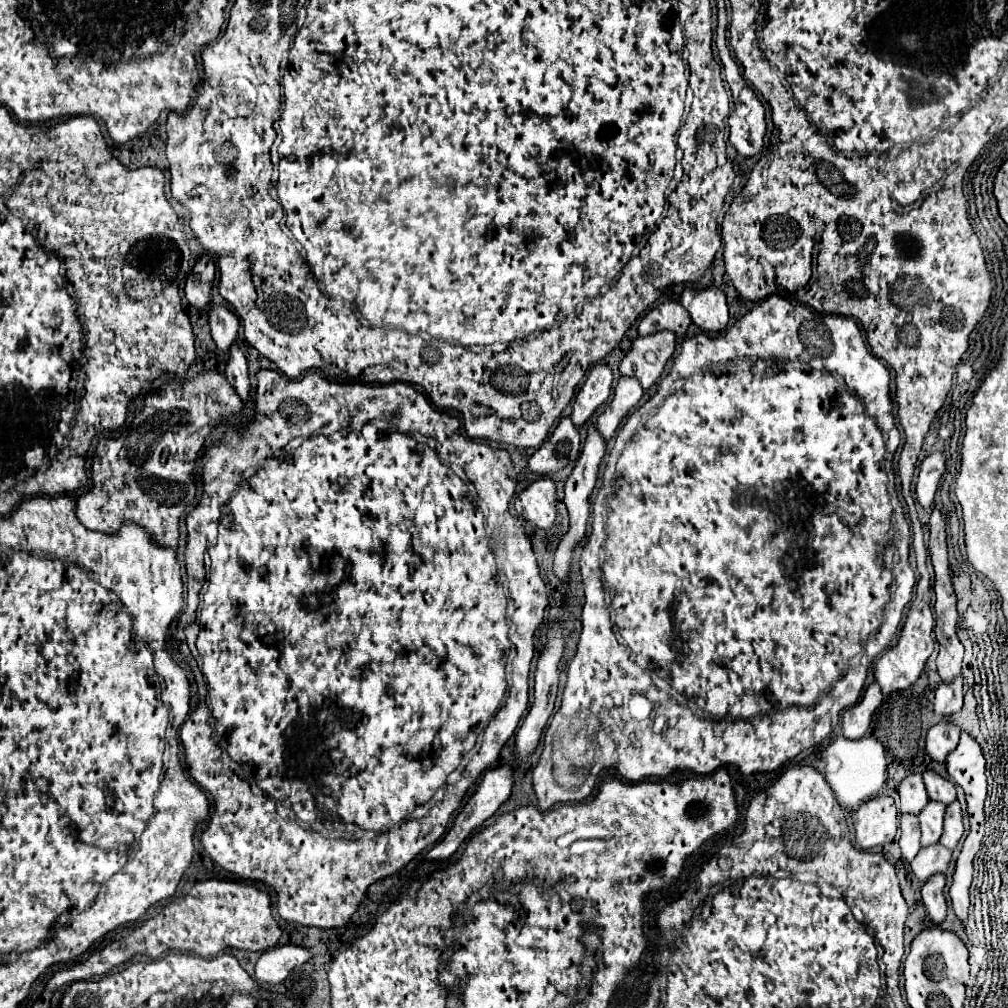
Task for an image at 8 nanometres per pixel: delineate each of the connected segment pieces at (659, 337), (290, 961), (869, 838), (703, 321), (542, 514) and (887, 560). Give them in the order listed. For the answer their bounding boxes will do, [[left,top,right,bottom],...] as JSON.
[[619,331,675,389],[255,945,311,987],[853,797,899,849],[681,287,729,331],[515,475,555,529],[533,295,918,811]]

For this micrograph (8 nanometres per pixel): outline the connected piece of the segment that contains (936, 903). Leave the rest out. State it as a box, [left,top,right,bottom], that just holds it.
[921,873,947,923]

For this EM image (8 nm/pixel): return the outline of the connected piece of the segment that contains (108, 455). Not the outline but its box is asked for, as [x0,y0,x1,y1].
[77,371,241,549]

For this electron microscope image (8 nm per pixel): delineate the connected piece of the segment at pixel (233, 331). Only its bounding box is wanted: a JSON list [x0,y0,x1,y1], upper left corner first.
[209,305,239,351]

